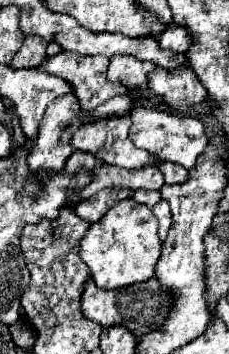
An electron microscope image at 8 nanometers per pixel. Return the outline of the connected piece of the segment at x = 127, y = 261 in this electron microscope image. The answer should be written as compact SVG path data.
M123 199L115 203L97 223L91 223L81 239L81 259L91 269L91 279L99 289L119 289L153 277L161 253L157 221L147 205Z

